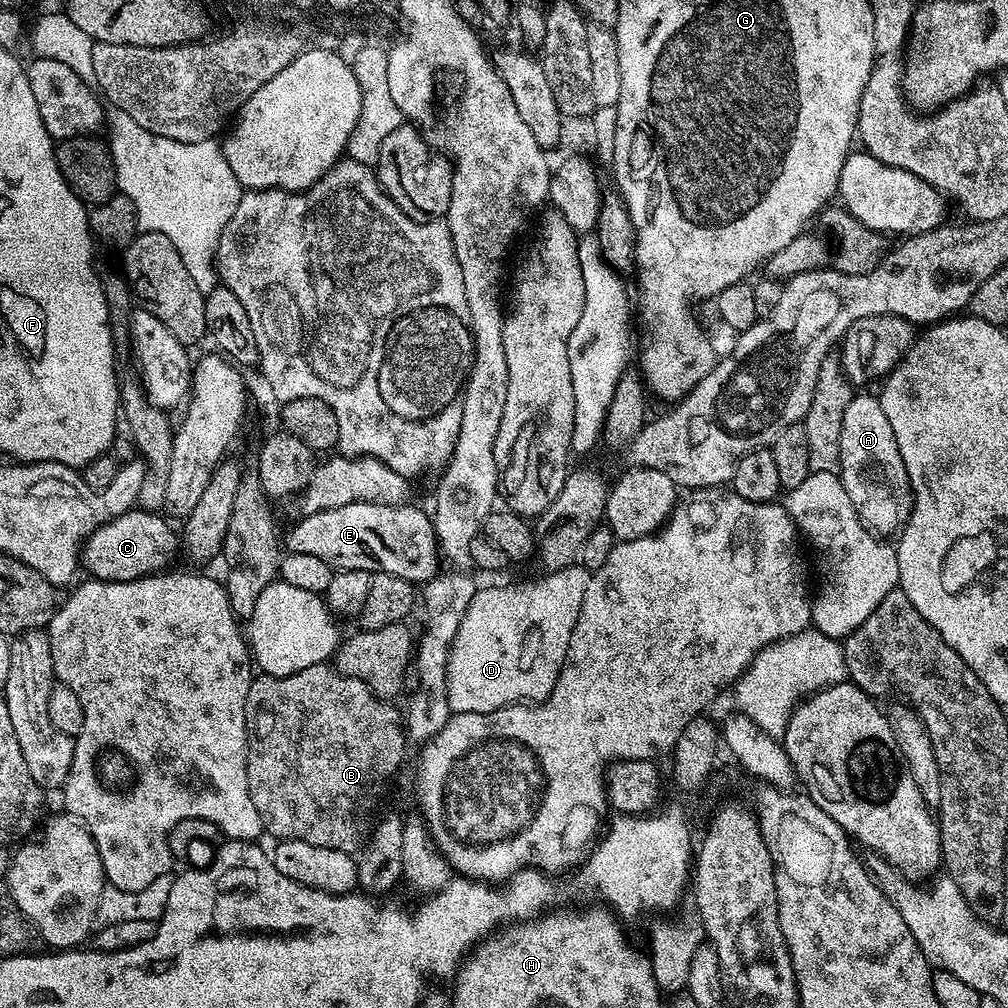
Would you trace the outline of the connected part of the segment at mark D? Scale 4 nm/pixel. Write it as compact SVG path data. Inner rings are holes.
M574 562L568 568L557 568L545 580L538 580L526 588L516 588L511 592L508 588L484 588L481 587L475 594L473 600L466 610L465 617L462 618L461 626L458 628L456 640L452 644L448 658L448 696L449 706L453 713L458 712L496 712L500 708L509 708L511 704L521 702L543 702L554 690L556 680L560 676L560 670L564 667L568 659L568 643L572 637L578 614L582 610L582 604L586 598L588 584L591 583L593 573L589 569Z

